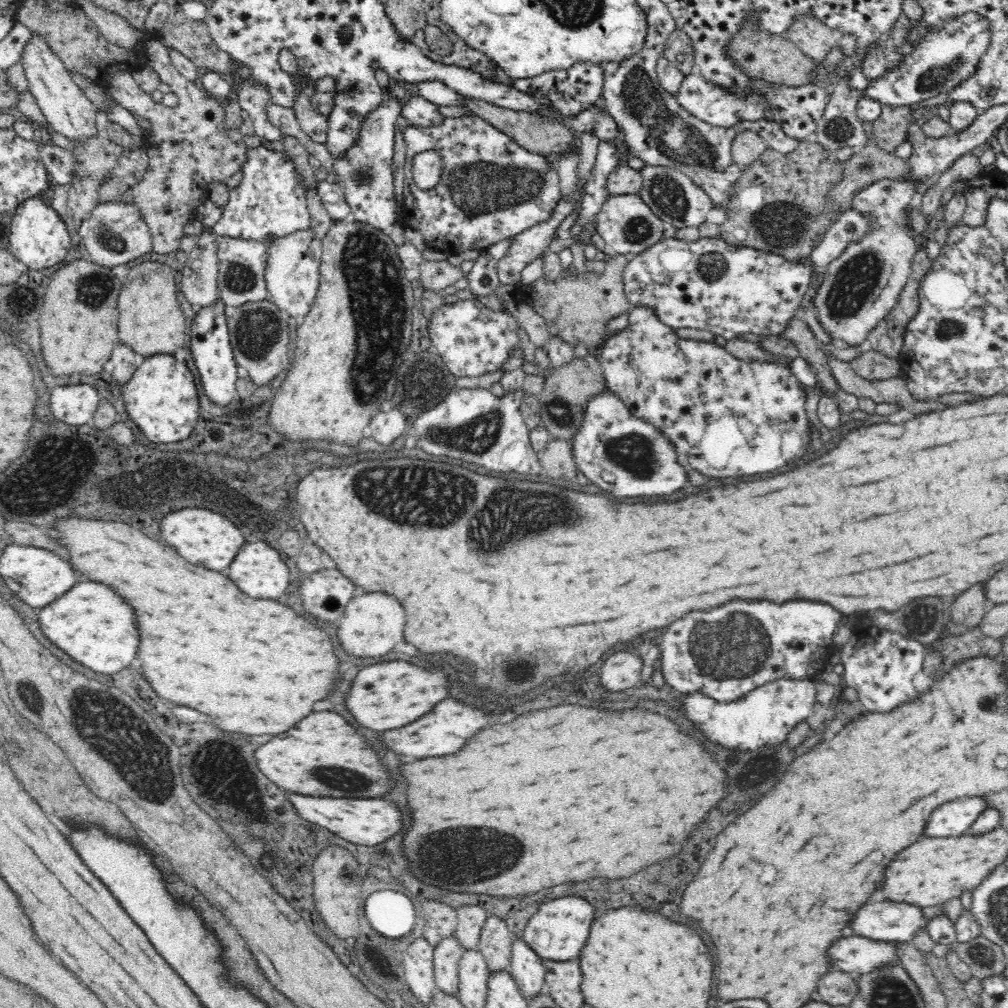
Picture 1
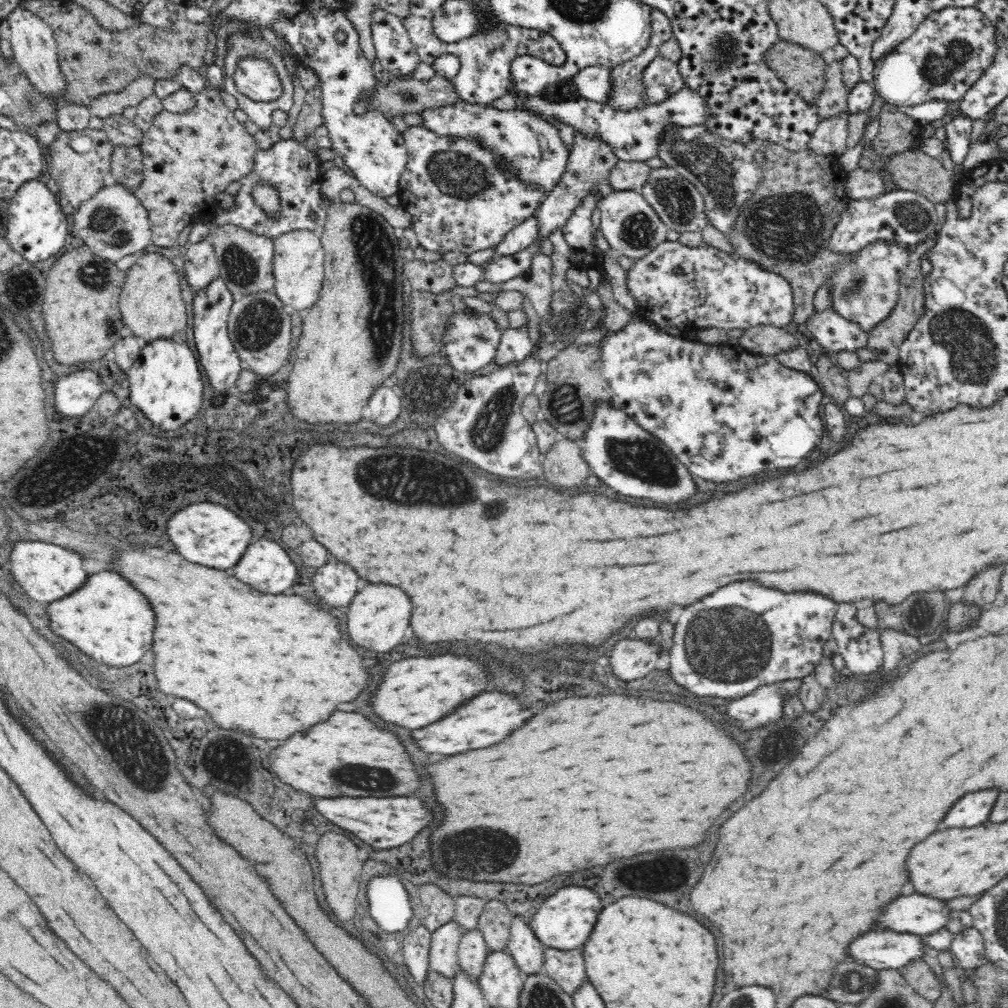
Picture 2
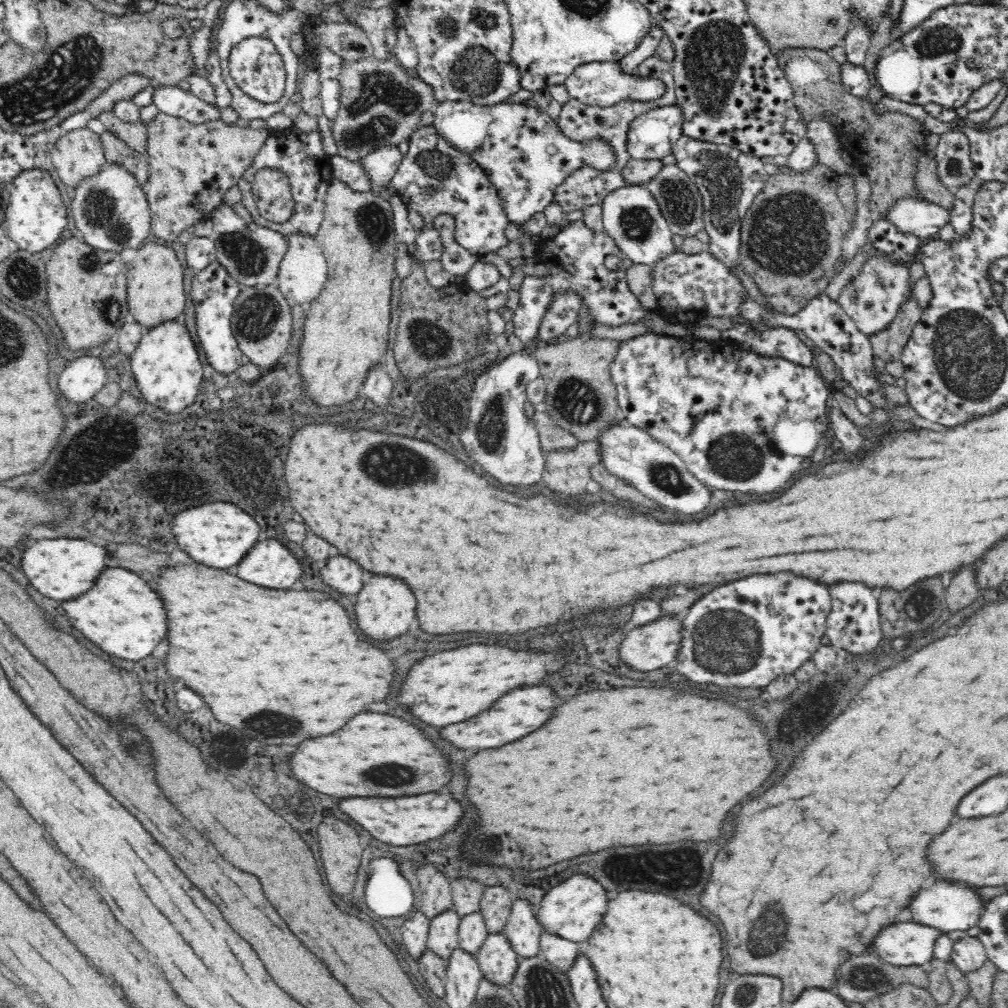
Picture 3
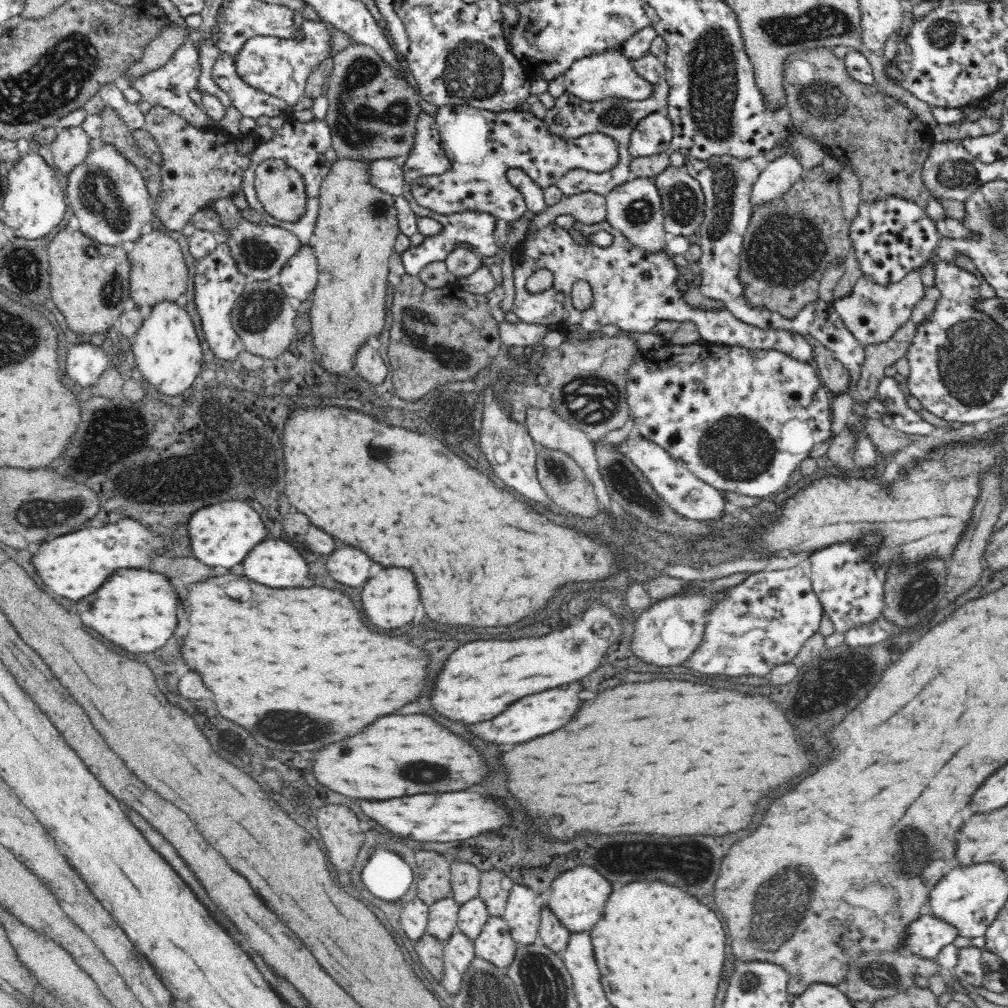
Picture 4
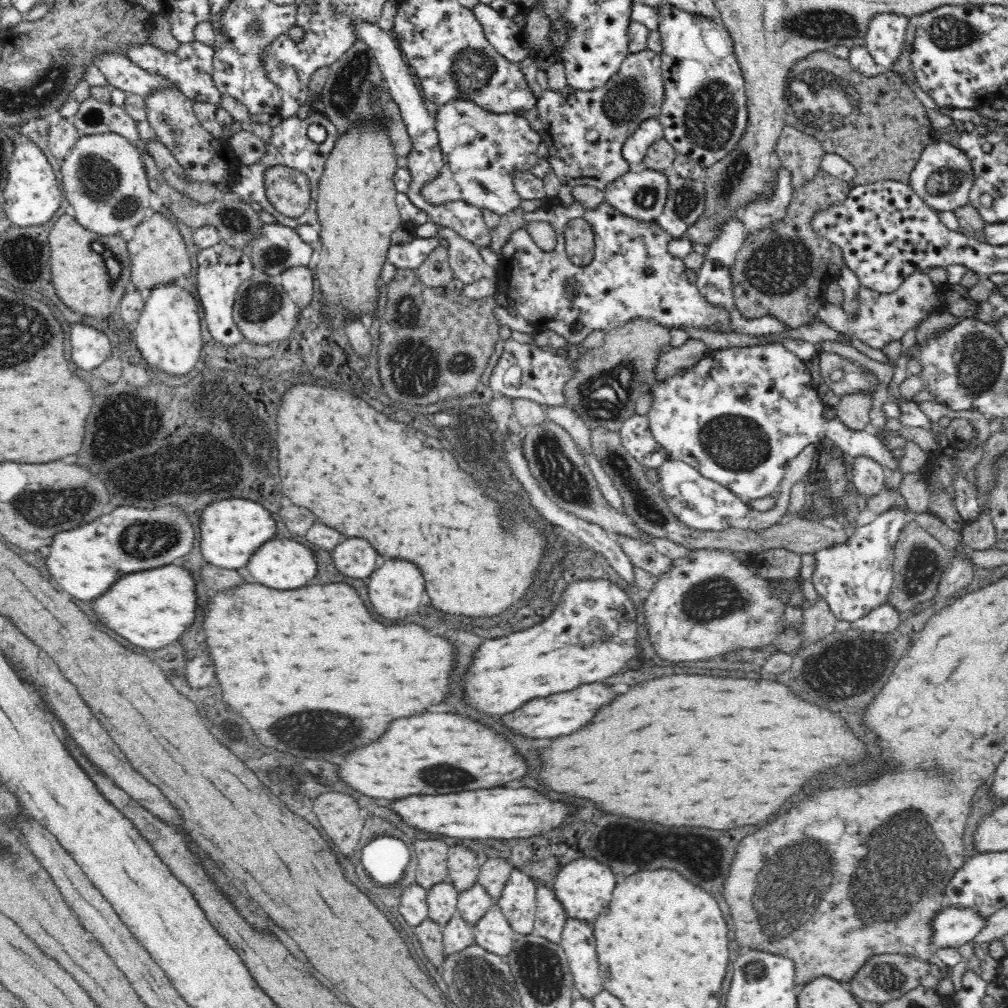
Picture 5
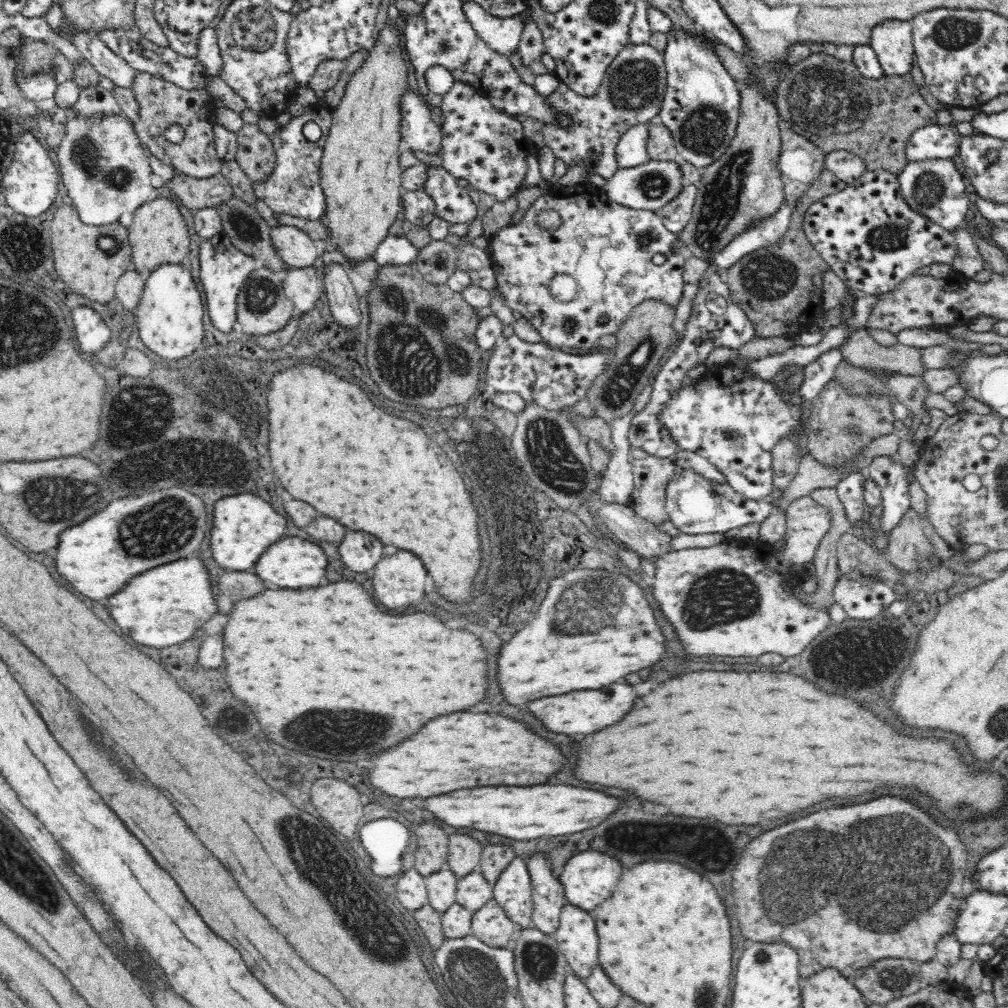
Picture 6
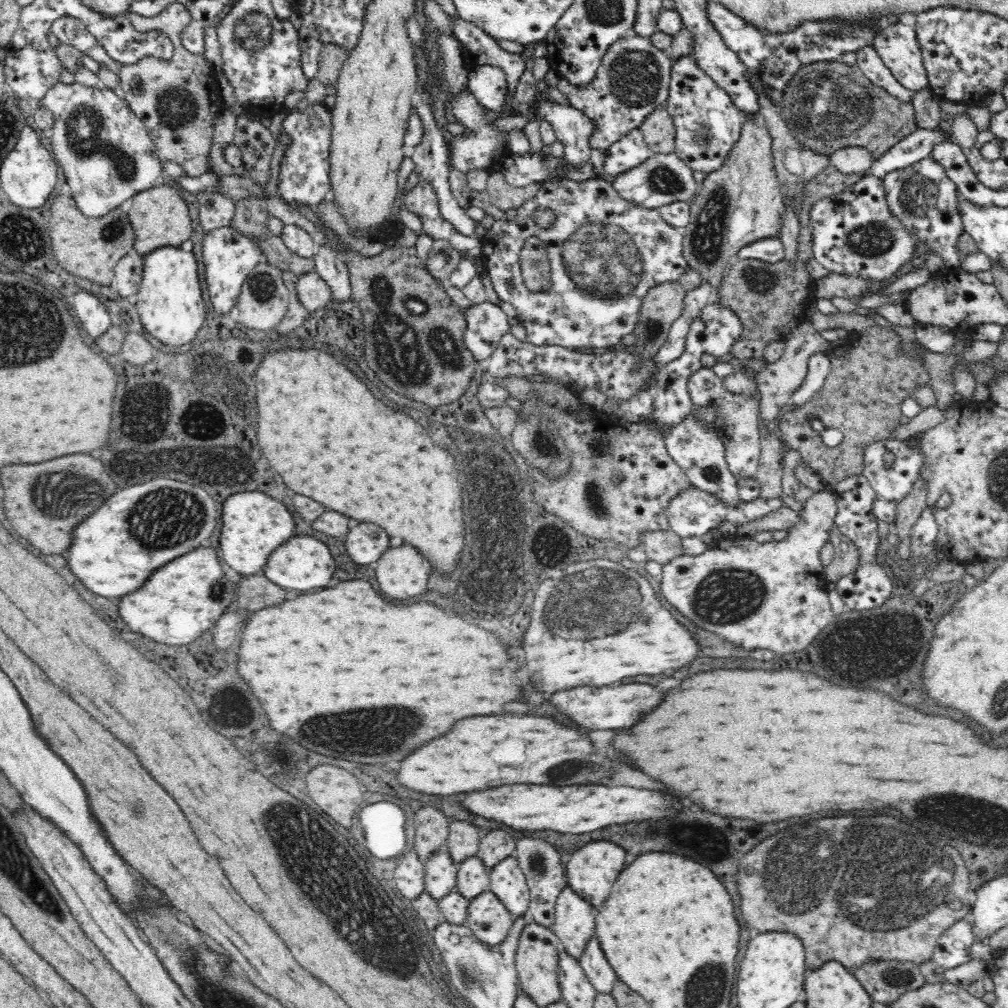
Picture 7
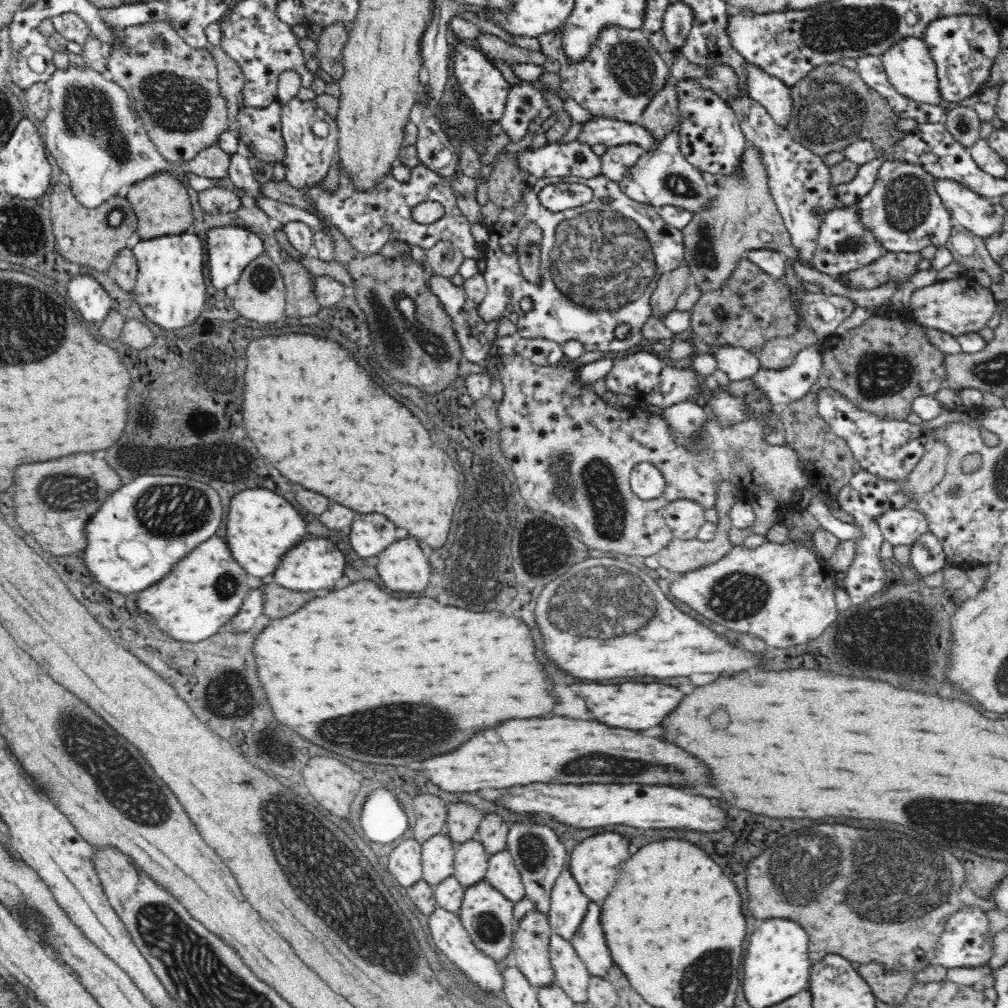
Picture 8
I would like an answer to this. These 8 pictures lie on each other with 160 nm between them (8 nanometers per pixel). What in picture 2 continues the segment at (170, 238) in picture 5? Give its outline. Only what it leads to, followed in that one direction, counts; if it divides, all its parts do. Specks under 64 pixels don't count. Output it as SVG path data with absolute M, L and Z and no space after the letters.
M141 253L137 261L125 276L124 290L120 294L120 312L122 320L132 335L140 337L146 344L158 339L171 339L175 334L183 335L186 331L186 305L180 293L180 275L177 261L171 261L157 253Z

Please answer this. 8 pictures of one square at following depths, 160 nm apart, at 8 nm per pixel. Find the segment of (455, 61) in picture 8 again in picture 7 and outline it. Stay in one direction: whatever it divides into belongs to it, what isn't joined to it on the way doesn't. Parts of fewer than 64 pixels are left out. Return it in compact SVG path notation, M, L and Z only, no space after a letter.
M484 65L468 74L468 86L478 102L488 110L506 110L506 74L497 66Z

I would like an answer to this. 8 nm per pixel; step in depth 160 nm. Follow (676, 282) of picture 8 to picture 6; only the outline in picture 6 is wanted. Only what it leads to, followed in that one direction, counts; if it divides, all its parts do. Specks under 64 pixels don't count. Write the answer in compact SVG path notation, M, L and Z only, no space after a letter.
M648 300L636 306L630 316L620 324L616 332L617 344L610 349L608 366L594 378L586 390L586 399L593 409L594 417L611 423L613 420L632 415L637 396L646 388L653 370L660 366L668 345L674 339L672 329L675 310L656 300Z

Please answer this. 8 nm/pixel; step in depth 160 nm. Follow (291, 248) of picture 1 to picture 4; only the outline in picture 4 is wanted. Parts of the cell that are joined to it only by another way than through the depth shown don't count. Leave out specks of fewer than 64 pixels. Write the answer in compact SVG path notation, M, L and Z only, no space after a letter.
M302 243L296 254L282 266L279 285L288 298L297 298L302 302L314 295L319 272L315 251L308 243Z

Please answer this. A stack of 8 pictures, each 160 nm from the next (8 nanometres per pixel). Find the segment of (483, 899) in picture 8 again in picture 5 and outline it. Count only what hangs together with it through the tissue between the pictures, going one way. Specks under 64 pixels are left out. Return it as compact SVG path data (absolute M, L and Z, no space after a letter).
M496 903L473 927L474 942L484 950L503 958L512 952L517 935Z

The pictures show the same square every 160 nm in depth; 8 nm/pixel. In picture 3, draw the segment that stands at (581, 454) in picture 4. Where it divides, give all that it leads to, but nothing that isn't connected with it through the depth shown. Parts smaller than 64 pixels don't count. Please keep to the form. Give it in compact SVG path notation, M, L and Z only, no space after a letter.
M538 408L531 421L537 428L541 449L544 452L559 448L574 448L578 439L570 431L560 427L543 409Z

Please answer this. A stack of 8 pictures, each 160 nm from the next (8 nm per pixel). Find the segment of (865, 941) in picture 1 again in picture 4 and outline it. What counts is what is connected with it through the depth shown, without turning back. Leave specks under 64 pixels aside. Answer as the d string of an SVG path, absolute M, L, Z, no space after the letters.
M922 915L910 922L906 938L900 946L905 954L913 954L924 959L935 959L944 946L958 936L958 929L934 917Z

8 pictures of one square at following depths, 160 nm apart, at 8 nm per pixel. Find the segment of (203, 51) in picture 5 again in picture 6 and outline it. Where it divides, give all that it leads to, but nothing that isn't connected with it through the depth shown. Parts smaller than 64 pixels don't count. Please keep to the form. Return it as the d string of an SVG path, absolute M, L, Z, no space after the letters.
M104 29L99 37L118 56L121 56L136 72L150 74L154 78L162 78L172 82L184 90L206 89L212 82L212 76L204 63L197 56L184 56L170 46L160 46L150 39L142 36L138 30Z

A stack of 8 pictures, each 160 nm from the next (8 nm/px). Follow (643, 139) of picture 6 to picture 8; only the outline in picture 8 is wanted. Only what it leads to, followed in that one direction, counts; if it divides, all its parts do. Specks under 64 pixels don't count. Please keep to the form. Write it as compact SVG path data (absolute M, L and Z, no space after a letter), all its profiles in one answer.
M639 144L607 147L606 152L601 156L601 174L614 182L618 182L645 152L646 150Z

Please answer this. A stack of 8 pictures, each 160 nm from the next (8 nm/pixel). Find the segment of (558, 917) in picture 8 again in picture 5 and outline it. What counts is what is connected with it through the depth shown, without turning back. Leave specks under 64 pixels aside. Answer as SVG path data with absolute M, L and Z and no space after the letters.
M570 919L561 934L561 947L566 953L577 996L588 1001L604 990L602 986L594 929L591 923Z

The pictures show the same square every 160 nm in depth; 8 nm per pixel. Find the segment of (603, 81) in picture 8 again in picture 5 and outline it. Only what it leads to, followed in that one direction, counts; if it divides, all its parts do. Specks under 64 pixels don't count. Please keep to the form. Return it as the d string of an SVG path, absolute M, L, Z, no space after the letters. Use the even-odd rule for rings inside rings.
M647 48L637 53L630 53L622 61L618 74L600 88L579 91L567 84L558 92L551 91L549 88L543 91L542 96L537 100L539 116L543 122L540 133L548 143L549 161L560 183L568 184L571 188L588 185L604 191L611 182L634 169L623 157L622 145L636 132L641 122L647 118L659 116L664 93L661 55ZM590 130L598 132L598 138L595 141L586 139L586 133Z

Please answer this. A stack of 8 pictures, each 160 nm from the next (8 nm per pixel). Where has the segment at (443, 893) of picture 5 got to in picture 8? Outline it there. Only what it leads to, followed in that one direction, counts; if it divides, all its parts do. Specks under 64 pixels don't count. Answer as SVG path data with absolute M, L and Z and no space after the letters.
M446 832L435 834L434 837L421 844L423 879L428 884L435 887L453 875L455 847L456 844Z

